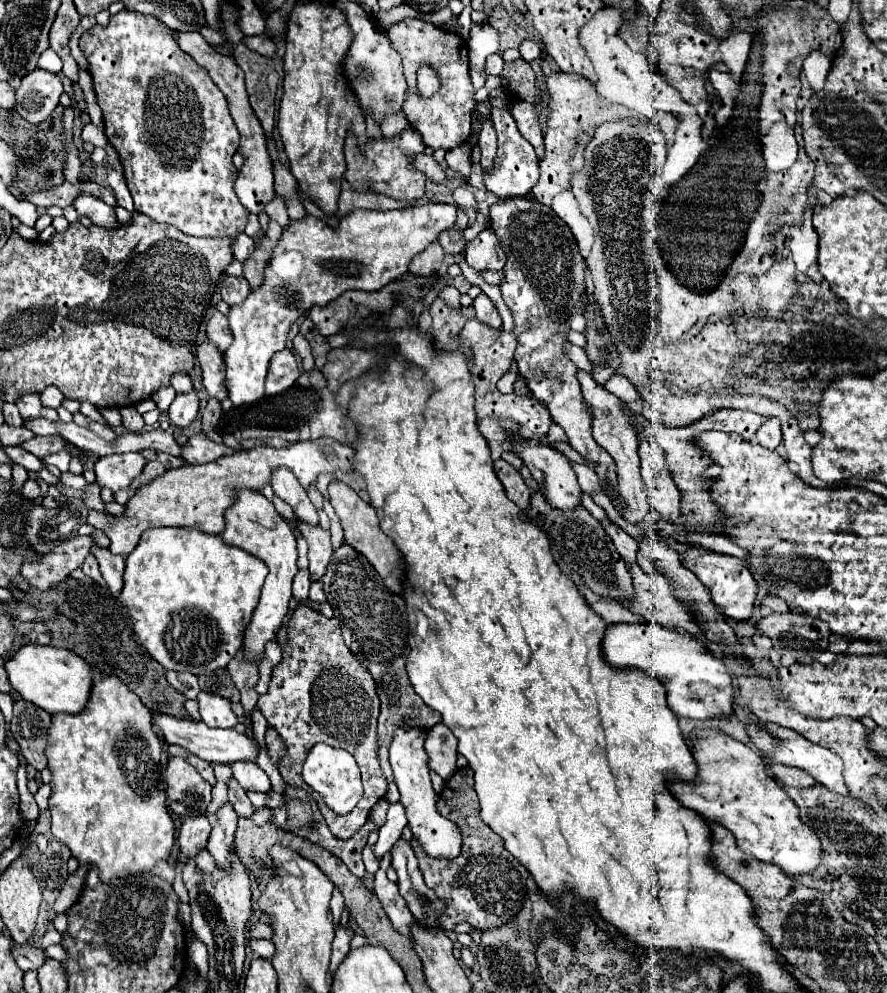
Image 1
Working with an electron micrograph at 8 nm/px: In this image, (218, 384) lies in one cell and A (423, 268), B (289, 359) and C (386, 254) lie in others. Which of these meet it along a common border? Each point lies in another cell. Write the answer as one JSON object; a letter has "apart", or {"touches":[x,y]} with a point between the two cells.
{"A":"apart","B":"apart","C":{"touches":[225,374]}}

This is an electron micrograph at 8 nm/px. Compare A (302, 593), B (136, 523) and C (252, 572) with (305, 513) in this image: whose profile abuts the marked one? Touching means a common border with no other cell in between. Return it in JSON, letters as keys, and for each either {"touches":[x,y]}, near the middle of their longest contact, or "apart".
{"A":"apart","B":{"touches":[293,476]},"C":"apart"}

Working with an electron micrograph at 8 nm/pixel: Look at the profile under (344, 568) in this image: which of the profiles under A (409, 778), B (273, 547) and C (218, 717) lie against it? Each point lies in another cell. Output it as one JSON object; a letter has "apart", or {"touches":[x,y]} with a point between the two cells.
{"A":{"touches":[392,741]},"B":"apart","C":"apart"}

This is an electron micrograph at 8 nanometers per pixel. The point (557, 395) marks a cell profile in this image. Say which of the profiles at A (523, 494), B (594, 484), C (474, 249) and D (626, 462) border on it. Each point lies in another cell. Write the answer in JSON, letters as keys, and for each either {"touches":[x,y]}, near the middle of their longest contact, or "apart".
{"A":"apart","B":{"touches":[599,478]},"C":{"touches":[501,246]},"D":{"touches":[591,428]}}

